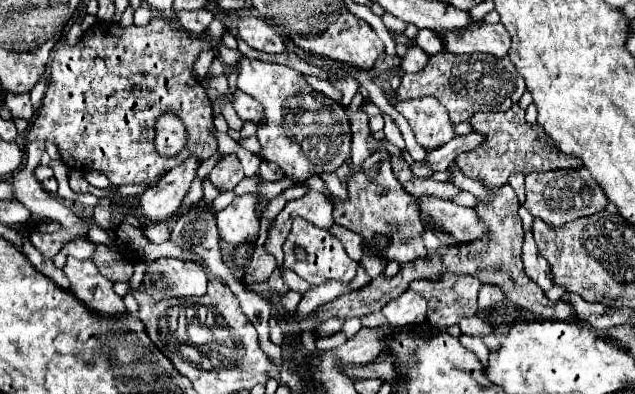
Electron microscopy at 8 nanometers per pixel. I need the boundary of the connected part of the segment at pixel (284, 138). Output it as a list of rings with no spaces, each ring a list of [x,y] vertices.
[[[255,58],[237,60],[237,88],[253,96],[265,108],[265,126],[257,130],[261,158],[279,164],[291,180],[307,180],[323,172],[335,172],[351,152],[349,120],[341,104],[315,92],[303,74],[281,64]]]

